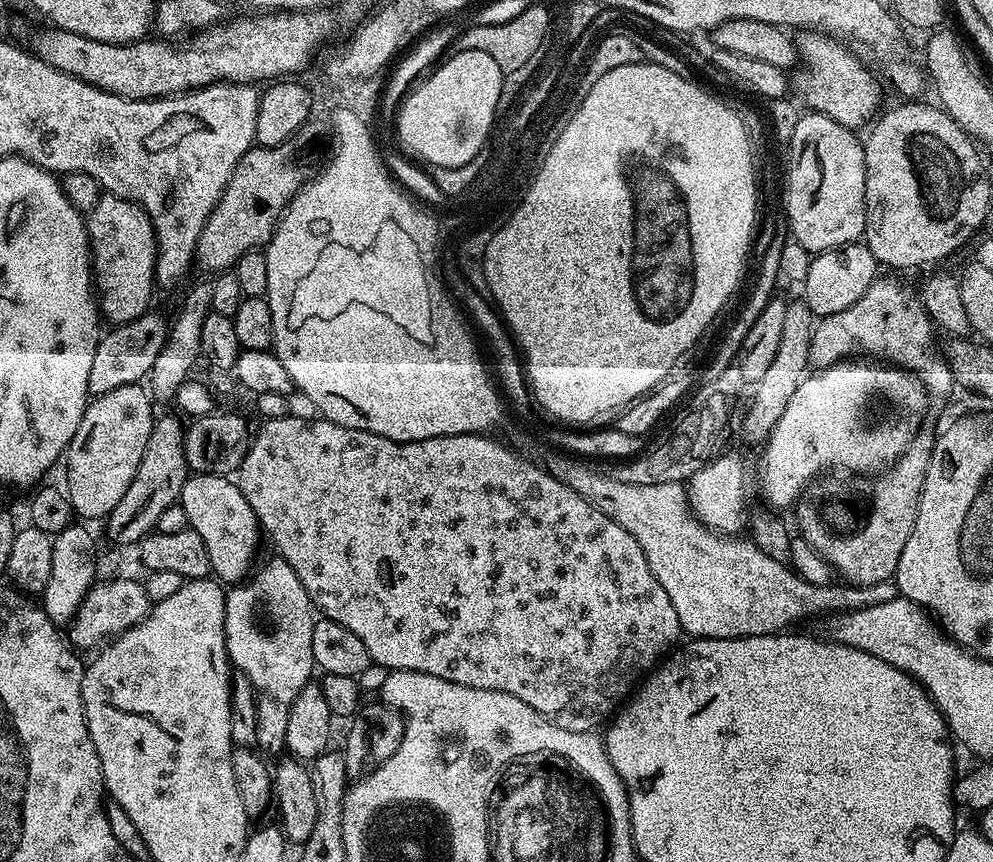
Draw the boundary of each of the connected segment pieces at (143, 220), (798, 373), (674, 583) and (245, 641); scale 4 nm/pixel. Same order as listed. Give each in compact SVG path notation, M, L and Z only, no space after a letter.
M104 194L87 213L86 227L94 269L94 292L103 319L105 316L112 320L108 322L117 325L145 315L156 284L156 231L150 218L137 204Z
M802 300L791 301L785 315L782 326L782 337L778 346L778 354L771 362L766 374L755 383L754 396L747 408L742 420L742 432L750 440L761 443L767 439L774 426L778 424L779 418L789 405L790 398L794 396L801 381L807 375L809 369L809 343L812 340L812 329L814 317L808 305Z
M576 462L580 464L560 464L554 469L556 479L562 481L564 484L569 484L577 494L582 498L586 498L593 506L601 508L611 520L618 522L618 526L625 528L632 537L638 542L638 546L642 546L642 550L648 559L650 570L654 574L654 578L662 586L662 590L666 590L666 594L670 598L670 602L674 602L674 614L678 614L678 622L680 623L681 633L687 634L689 637L699 638L702 640L739 640L741 636L770 636L773 634L780 634L785 631L787 624L792 624L795 620L804 620L807 616L816 616L819 612L823 614L839 614L841 612L850 612L854 608L869 608L875 604L881 604L887 600L897 599L898 593L896 591L895 583L892 580L886 582L878 582L877 584L866 584L863 586L843 586L844 588L836 588L831 584L812 584L808 580L803 580L797 576L795 571L787 563L780 563L770 558L753 543L751 539L739 540L741 537L736 534L728 535L721 534L711 528L705 526L702 521L697 518L690 503L690 492L683 483L678 484L647 484L646 486L634 486L626 482L618 482L607 471L595 472L592 468L587 468L587 463Z
M283 558L275 559L266 561L260 569L257 567L243 582L229 587L224 597L224 641L228 658L231 667L244 675L256 692L256 744L265 753L285 751L290 706L314 673L312 599L291 566Z

